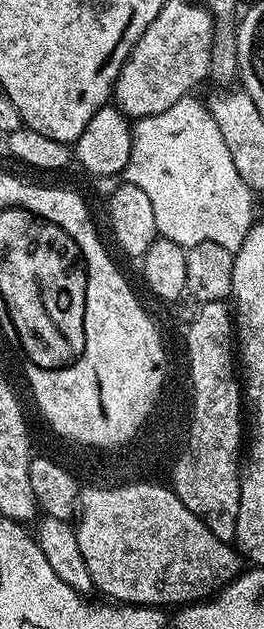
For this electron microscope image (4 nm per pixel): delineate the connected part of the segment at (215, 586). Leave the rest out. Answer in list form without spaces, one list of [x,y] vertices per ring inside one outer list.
[[[153,487],[124,488],[123,491],[82,492],[79,494],[77,521],[74,525],[81,558],[91,575],[92,585],[104,592],[104,597],[121,604],[140,606],[190,606],[214,597],[220,588],[235,579],[241,571],[241,556],[228,541],[217,538],[209,526],[193,514],[169,492]]]

